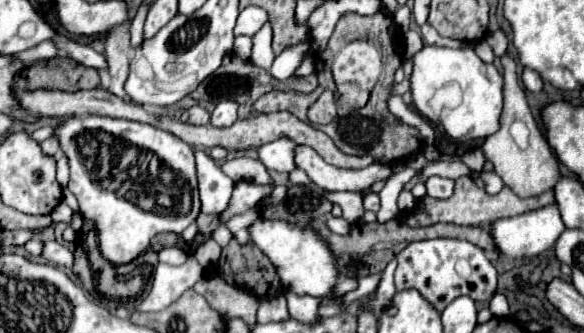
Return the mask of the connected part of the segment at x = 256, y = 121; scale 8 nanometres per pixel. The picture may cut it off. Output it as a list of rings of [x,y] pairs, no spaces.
[[[281,110],[281,112],[271,112],[271,114],[251,114],[249,118],[245,120],[237,120],[233,126],[229,128],[213,128],[213,126],[193,126],[193,124],[183,124],[171,116],[161,116],[157,122],[153,122],[153,126],[159,126],[161,130],[167,130],[171,134],[175,134],[177,138],[185,140],[187,144],[195,146],[195,148],[213,148],[213,146],[221,146],[229,152],[235,152],[235,150],[251,150],[251,148],[259,148],[267,142],[273,142],[273,140],[279,140],[279,138],[289,138],[297,144],[303,144],[303,146],[311,146],[327,164],[333,164],[337,168],[365,168],[369,164],[375,162],[373,156],[365,154],[365,156],[345,156],[337,146],[335,142],[321,130],[315,130],[313,126],[301,122],[295,114],[287,112],[287,110]]]

